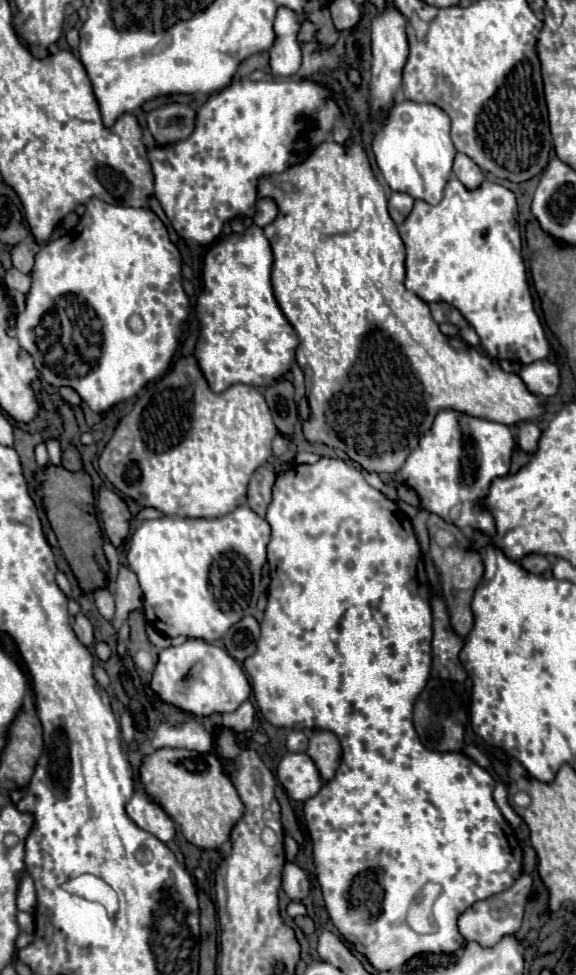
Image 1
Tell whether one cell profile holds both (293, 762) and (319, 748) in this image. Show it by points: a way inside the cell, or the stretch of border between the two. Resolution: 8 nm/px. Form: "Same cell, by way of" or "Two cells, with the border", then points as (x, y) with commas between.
Two cells, with the border (306, 752), (308, 757), (316, 764), (323, 783)

